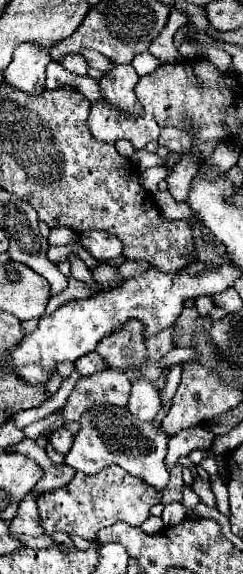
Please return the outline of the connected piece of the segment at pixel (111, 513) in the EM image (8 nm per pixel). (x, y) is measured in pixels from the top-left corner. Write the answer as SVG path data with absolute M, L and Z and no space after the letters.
M108 466L94 476L76 474L74 480L58 490L40 494L38 498L38 516L44 528L44 534L66 532L76 534L86 540L94 540L100 528L114 522L126 522L130 526L140 526L150 518L150 508L160 502L160 492L122 470L120 466Z

